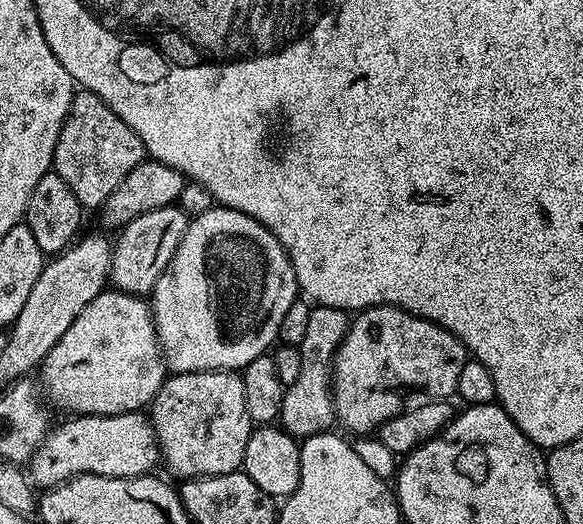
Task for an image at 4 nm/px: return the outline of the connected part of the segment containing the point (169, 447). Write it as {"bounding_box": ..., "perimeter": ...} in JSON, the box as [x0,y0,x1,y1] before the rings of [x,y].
{"bounding_box":[151,371,255,478],"perimeter":[[[236,371],[174,372],[166,375],[151,405],[151,423],[163,464],[169,467],[168,475],[176,478],[218,476],[238,471],[244,465],[249,435],[255,427],[247,414],[247,397],[243,395],[243,382]]]}

